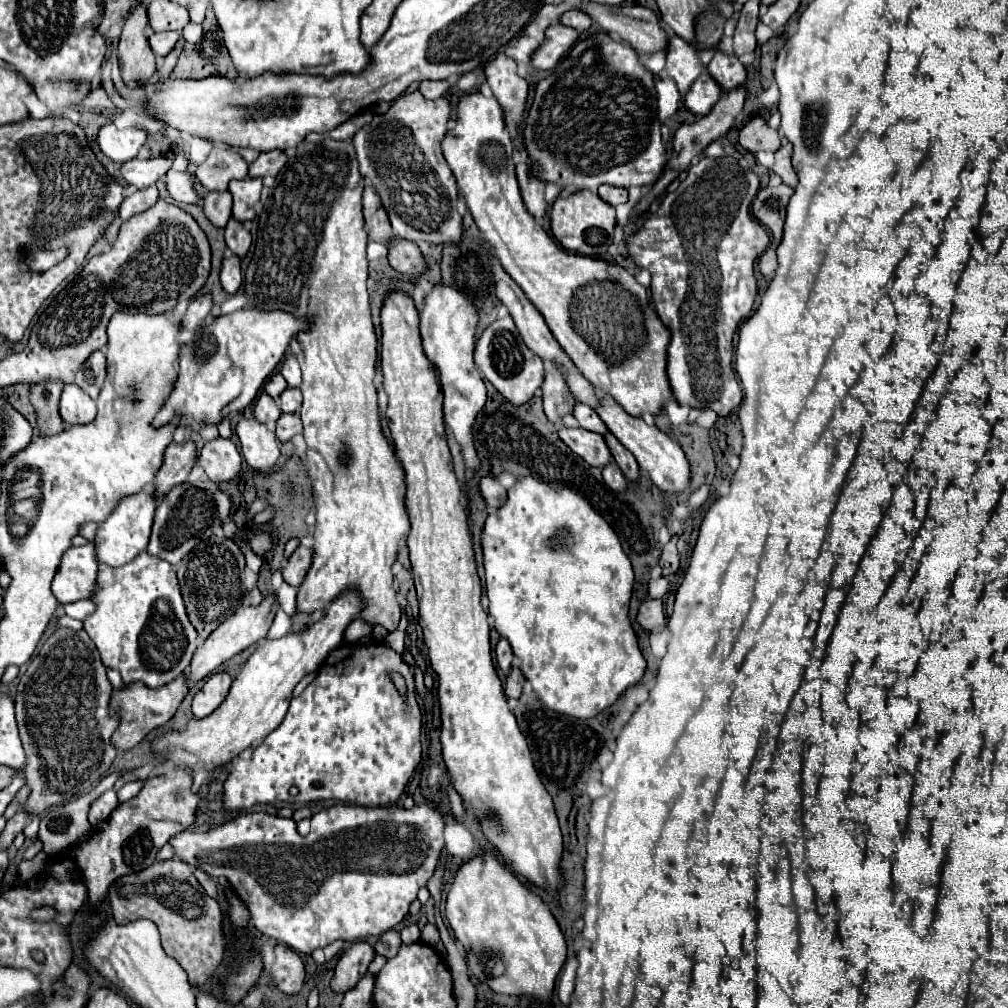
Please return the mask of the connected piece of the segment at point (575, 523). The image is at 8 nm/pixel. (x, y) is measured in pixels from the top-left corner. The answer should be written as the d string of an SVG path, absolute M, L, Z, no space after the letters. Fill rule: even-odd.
M523 477L519 479L507 495L507 503L499 507L497 511L491 511L487 521L485 521L485 531L481 535L483 541L483 555L485 555L485 589L489 597L489 613L495 617L495 629L499 631L501 637L505 637L511 647L515 657L519 659L519 669L523 671L525 679L533 685L535 695L555 713L563 713L575 719L591 719L611 707L631 685L637 685L647 669L647 661L639 651L637 645L637 635L633 631L631 619L629 619L629 601L633 595L633 583L635 583L635 573L631 567L629 557L625 555L619 537L611 529L611 525L593 511L593 507L577 493L571 489L563 491L553 491L549 485L533 479L533 477Z

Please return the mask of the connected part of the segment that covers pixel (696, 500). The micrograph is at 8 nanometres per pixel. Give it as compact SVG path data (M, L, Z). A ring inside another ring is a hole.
M703 485L703 487L699 487L691 497L689 497L689 507L691 509L697 509L697 507L701 507L703 503L705 503L705 499L707 499L707 495L709 495L709 487L707 485Z

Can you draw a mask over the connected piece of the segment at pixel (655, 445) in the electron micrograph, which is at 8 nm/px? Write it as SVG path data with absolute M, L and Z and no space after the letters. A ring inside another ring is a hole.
M601 397L601 407L597 409L599 417L605 421L609 431L635 455L639 467L649 473L651 481L663 491L663 493L683 493L691 483L691 465L685 457L681 445L667 437L663 431L659 431L655 425L647 425L641 417L631 417L609 397Z

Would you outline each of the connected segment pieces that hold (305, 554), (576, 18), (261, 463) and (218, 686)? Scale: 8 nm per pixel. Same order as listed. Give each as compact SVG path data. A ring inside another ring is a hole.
M299 545L297 549L295 549L295 553L285 561L285 565L283 565L283 579L289 583L289 585L293 585L293 587L297 587L297 585L301 585L301 581L303 581L303 577L305 577L305 573L307 573L307 569L309 569L309 565L311 565L311 557L313 557L313 551L311 549L307 549L307 547L303 547L303 545Z
M571 9L571 11L567 11L567 13L561 17L561 23L563 23L563 25L571 25L573 29L585 31L585 29L591 27L591 17L587 17L585 11Z
M241 419L235 431L241 441L241 453L251 469L269 471L277 465L279 445L275 433L255 419Z
M225 671L213 673L193 697L193 715L197 719L203 719L209 713L213 713L225 701L229 689L231 689L229 673Z

